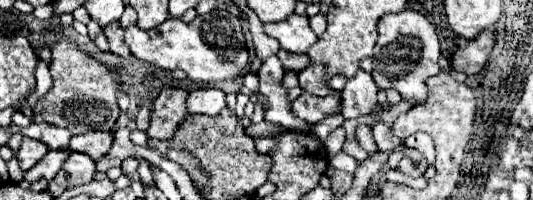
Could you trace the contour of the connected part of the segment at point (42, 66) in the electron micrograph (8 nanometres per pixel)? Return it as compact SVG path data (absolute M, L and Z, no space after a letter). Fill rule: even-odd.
M39 58L39 64L37 64L37 68L35 68L35 80L37 80L37 88L35 88L35 92L33 92L33 96L29 98L29 104L31 104L31 108L33 108L33 104L37 104L37 100L45 94L45 92L49 92L49 88L51 88L51 76L49 76L49 68L47 68L47 64Z

